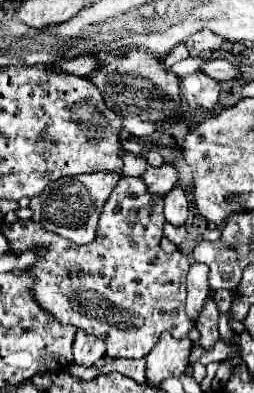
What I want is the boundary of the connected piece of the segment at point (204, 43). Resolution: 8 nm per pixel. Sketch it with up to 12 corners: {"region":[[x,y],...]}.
{"region":[[209,30],[192,36],[197,53],[218,49],[224,39]]}

